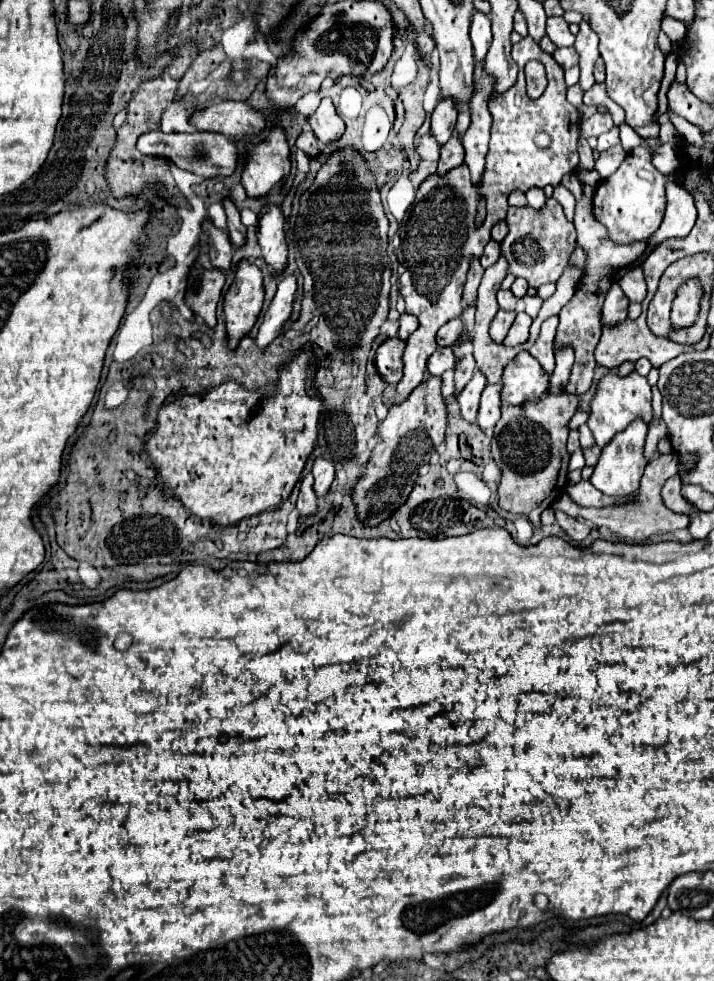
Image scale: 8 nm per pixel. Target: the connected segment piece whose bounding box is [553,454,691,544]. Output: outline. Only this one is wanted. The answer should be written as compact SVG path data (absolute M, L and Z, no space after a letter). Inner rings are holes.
M667 454L667 456L659 456L655 458L653 462L647 464L645 468L645 474L641 478L641 488L635 492L633 498L629 498L625 504L617 504L617 506L607 506L607 508L599 508L599 510L593 510L593 508L581 508L577 506L565 492L553 500L553 508L555 510L561 510L573 518L581 516L589 522L593 522L595 526L607 526L615 536L623 538L623 540L629 540L629 542L645 542L649 536L657 534L657 532L675 532L679 528L687 528L689 522L691 522L691 516L687 514L677 514L677 512L669 512L663 504L661 504L661 492L666 480L677 474L677 456L675 454Z

